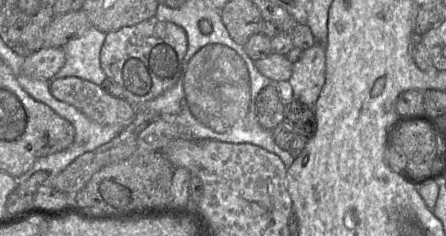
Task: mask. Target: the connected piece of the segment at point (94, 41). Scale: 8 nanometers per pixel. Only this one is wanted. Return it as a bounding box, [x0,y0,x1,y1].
[49,26,107,85]

